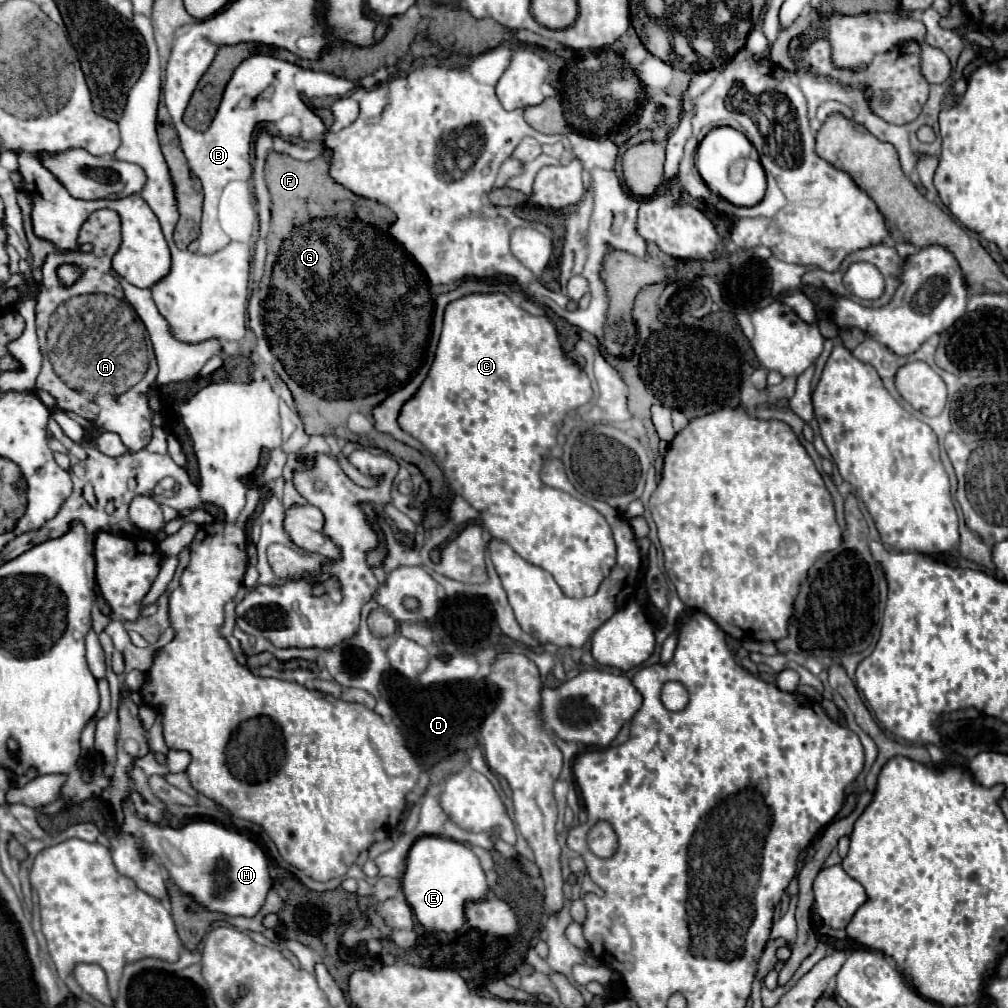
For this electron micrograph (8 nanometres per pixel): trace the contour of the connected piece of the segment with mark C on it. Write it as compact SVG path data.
M497 292L497 294L471 294L465 298L457 299L449 303L445 310L445 324L443 324L441 332L441 340L437 346L437 354L433 360L433 366L429 370L429 376L425 378L423 386L419 388L419 392L403 406L401 416L399 416L399 424L403 430L411 432L431 454L435 454L439 458L439 464L443 468L443 474L447 478L449 488L463 496L479 514L483 520L483 528L491 534L491 538L503 540L507 542L521 558L525 558L527 562L545 568L555 582L561 586L565 596L571 598L585 598L585 596L593 596L599 588L599 584L609 576L613 564L615 564L615 542L613 542L613 534L611 528L607 524L607 520L603 518L603 514L599 514L595 508L591 508L589 504L573 498L571 494L563 492L563 490L555 490L551 486L545 486L539 478L539 470L543 466L543 456L547 456L549 448L555 446L555 438L557 432L561 428L561 422L565 418L565 414L569 410L579 408L581 404L587 404L593 396L591 390L591 382L589 378L579 370L579 366L575 362L571 362L559 344L559 336L555 326L551 324L551 320L547 316L531 316L527 314L523 308L515 306L505 294Z

